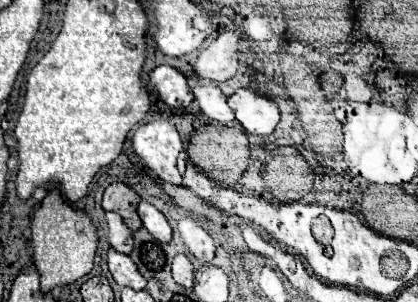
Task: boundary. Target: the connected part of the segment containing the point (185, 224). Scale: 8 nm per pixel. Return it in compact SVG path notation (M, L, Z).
M184 218L178 222L178 230L194 258L198 258L200 262L212 262L216 246L214 246L212 236L202 226L198 226L190 218Z

